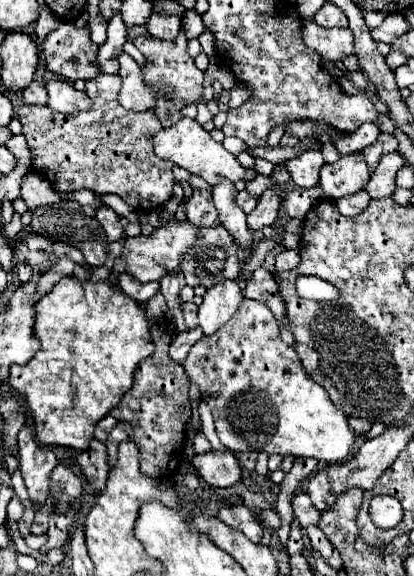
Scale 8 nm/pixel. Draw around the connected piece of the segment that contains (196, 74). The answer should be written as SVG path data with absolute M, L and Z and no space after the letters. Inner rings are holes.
M180 30L178 34L178 40L174 44L168 44L168 42L160 42L160 40L154 40L154 38L136 38L134 40L134 46L146 56L148 64L144 66L144 76L146 80L150 80L158 90L160 90L160 102L158 102L158 108L154 108L154 114L158 116L158 120L162 122L162 126L172 126L180 120L180 110L186 106L186 104L192 104L200 98L204 86L204 78L202 78L202 70L194 64L194 58L188 54L188 48L186 48L188 40L184 36L184 32ZM164 88L170 88L172 96L174 96L174 102L164 102Z

